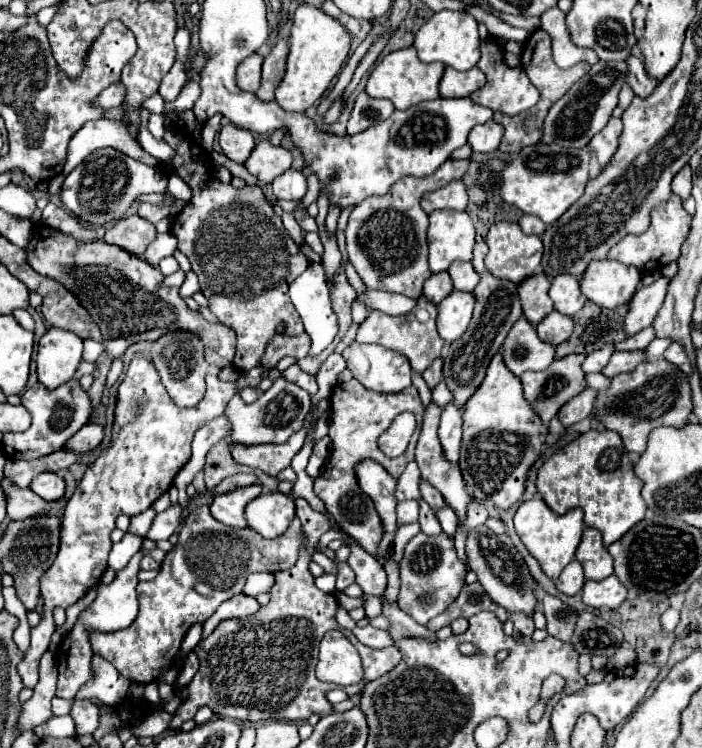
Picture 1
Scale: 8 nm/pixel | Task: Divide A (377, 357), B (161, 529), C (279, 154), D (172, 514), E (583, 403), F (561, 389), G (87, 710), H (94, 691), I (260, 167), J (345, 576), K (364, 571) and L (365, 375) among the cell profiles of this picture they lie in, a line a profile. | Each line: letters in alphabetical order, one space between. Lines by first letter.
A L
B D
C I
E
F
G
H
J
K

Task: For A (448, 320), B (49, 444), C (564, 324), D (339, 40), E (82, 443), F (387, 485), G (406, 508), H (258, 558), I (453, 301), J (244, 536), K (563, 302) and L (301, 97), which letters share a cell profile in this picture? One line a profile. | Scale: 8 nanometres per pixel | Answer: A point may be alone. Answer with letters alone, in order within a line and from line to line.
A I
B
C
D L
E
F
G
H J
K

